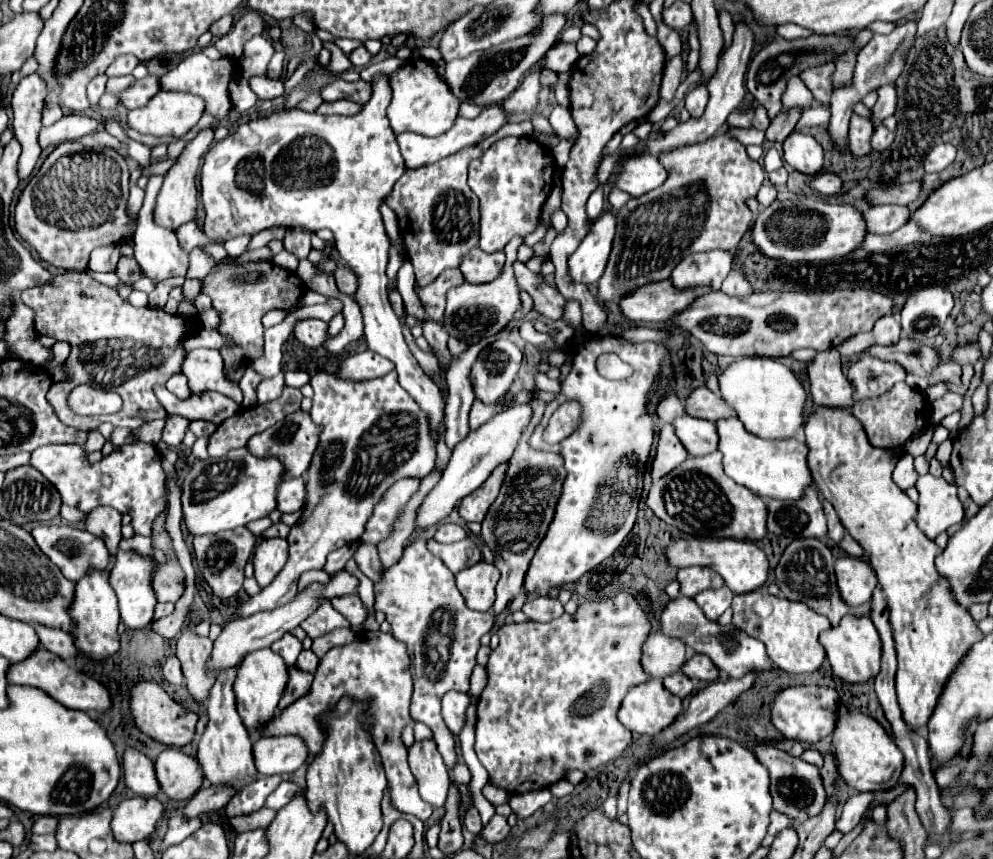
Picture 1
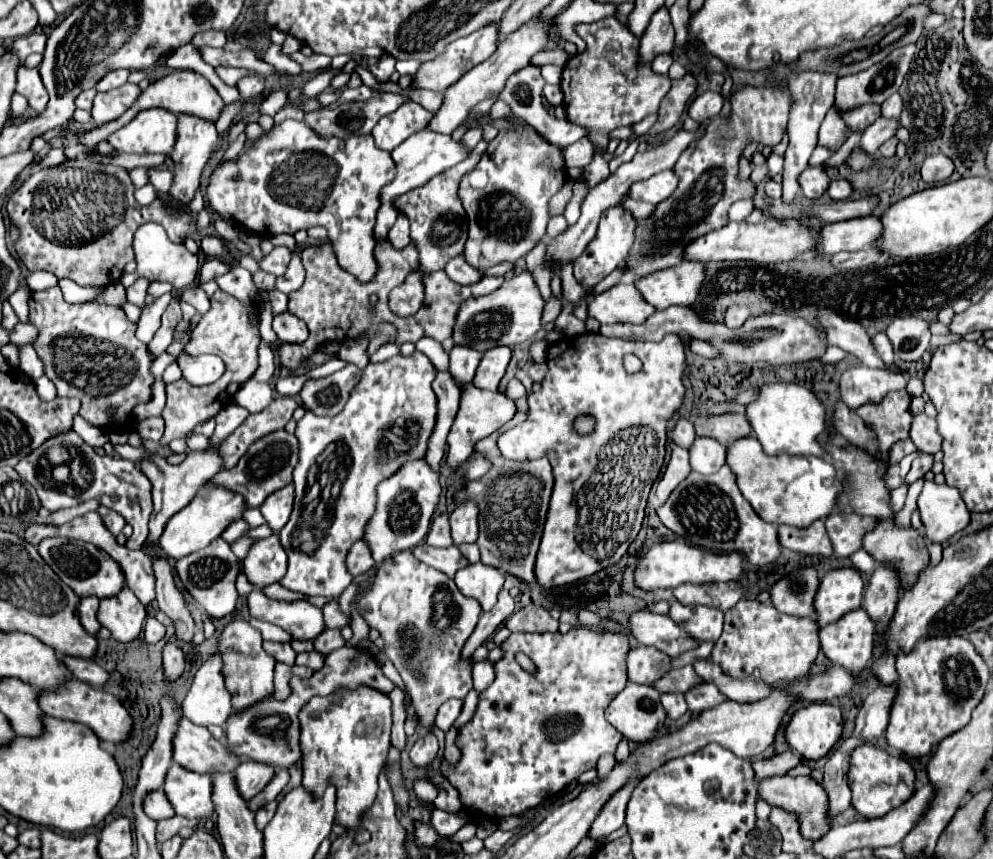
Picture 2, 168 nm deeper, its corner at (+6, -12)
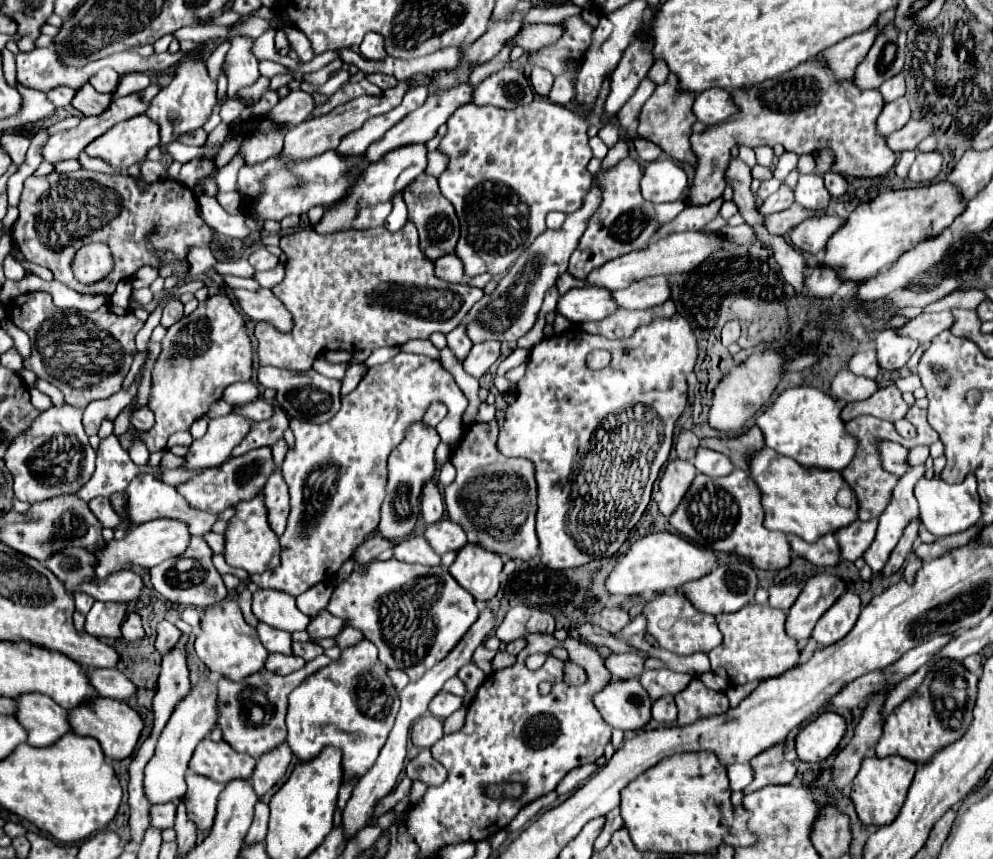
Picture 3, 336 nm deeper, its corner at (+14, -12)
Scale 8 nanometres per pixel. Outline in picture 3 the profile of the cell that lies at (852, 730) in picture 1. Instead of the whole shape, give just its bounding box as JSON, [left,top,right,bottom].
[850,755,916,827]

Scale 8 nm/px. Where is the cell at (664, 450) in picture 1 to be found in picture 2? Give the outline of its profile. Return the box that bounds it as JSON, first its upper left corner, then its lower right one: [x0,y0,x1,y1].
[656,447,692,503]

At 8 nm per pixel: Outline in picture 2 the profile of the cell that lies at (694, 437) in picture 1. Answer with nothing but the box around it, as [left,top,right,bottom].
[690,437,726,475]

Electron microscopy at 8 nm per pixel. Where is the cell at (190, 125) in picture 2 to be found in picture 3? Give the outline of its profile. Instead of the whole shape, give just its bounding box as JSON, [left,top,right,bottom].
[146,57,216,141]

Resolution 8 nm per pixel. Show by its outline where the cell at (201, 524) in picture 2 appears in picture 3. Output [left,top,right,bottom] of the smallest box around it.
[96,519,192,579]

